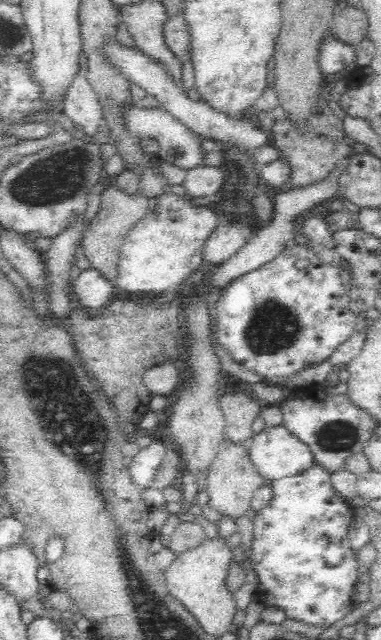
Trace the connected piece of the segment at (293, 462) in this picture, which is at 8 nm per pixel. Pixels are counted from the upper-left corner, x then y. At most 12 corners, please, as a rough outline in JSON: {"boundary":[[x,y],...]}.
{"boundary":[[285,424],[257,435],[249,455],[265,479],[315,462]]}

